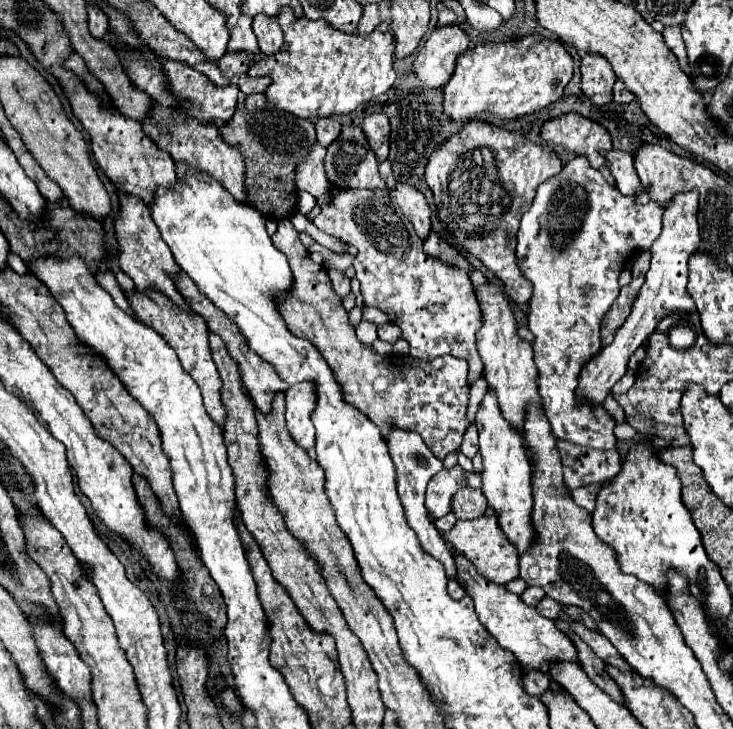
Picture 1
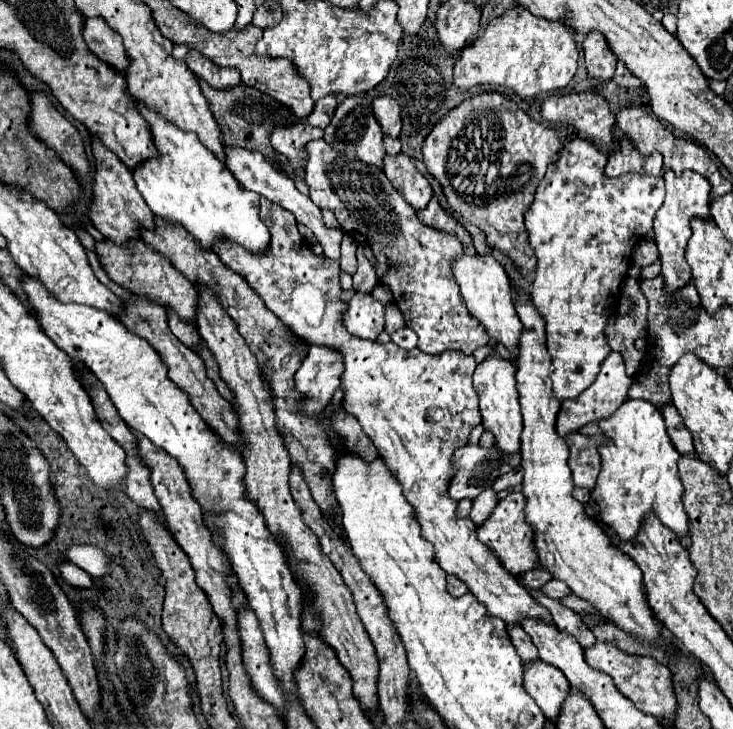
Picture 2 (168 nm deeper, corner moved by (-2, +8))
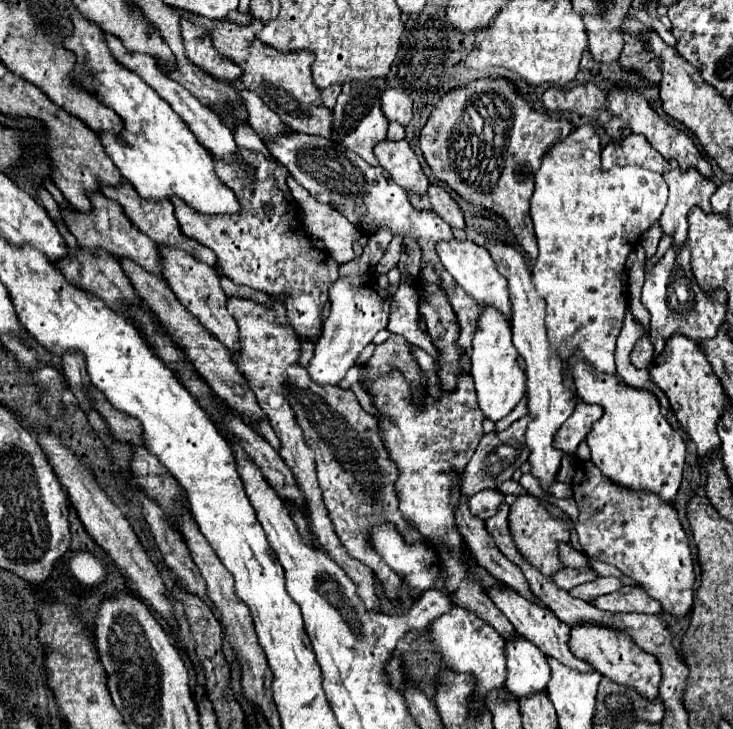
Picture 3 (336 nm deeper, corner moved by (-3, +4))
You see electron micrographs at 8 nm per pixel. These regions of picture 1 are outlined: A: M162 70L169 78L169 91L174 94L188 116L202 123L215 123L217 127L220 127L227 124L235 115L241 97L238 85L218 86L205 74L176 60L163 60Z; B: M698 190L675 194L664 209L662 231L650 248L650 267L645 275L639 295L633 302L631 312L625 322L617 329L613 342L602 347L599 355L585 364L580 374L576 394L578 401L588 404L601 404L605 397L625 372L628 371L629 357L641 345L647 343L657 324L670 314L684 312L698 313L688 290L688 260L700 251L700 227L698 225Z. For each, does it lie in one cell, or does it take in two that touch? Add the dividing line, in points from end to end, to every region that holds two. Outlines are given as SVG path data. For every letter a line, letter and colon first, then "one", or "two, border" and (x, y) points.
A: one
B: one

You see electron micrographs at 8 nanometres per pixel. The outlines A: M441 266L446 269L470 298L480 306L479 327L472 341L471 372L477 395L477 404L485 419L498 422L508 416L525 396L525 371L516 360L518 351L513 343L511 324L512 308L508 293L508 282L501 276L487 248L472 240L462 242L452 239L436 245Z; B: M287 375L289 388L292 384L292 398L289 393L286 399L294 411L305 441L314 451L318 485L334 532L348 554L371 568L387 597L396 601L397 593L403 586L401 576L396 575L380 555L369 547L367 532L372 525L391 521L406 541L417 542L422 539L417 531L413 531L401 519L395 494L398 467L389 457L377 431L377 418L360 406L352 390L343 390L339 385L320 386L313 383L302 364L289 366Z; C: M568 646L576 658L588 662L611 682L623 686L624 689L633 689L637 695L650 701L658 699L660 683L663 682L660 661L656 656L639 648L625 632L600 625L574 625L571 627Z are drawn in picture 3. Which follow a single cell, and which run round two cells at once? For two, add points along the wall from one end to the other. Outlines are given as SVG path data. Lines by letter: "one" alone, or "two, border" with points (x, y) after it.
A: two, border (481, 309), (485, 306), (493, 307), (508, 319)
B: one
C: one

